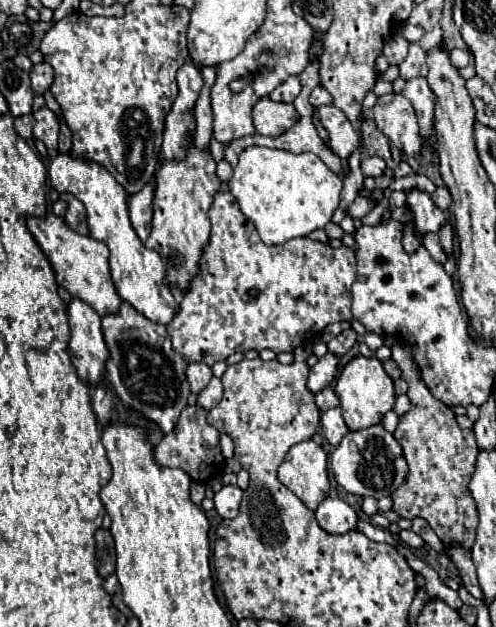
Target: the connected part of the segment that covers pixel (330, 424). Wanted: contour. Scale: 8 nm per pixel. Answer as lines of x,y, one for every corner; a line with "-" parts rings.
334,407
334,409
328,409
322,413
322,419
320,419
320,425
322,425
322,433
324,437
328,439
330,445
338,445
342,441
342,437
348,433
348,427
342,419
342,409
340,407

